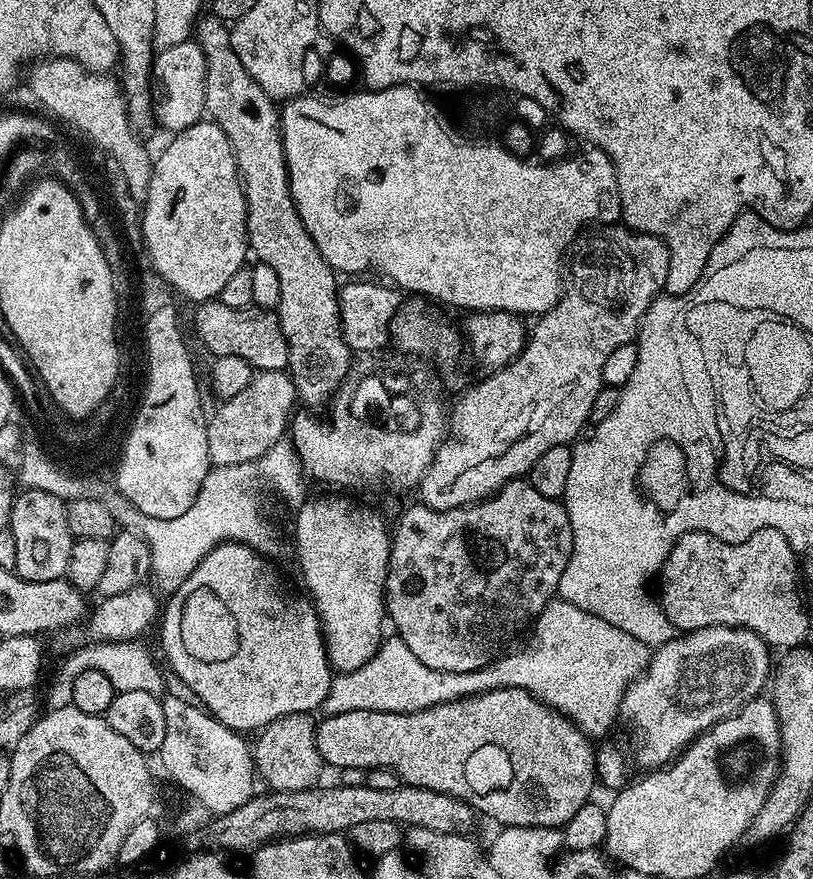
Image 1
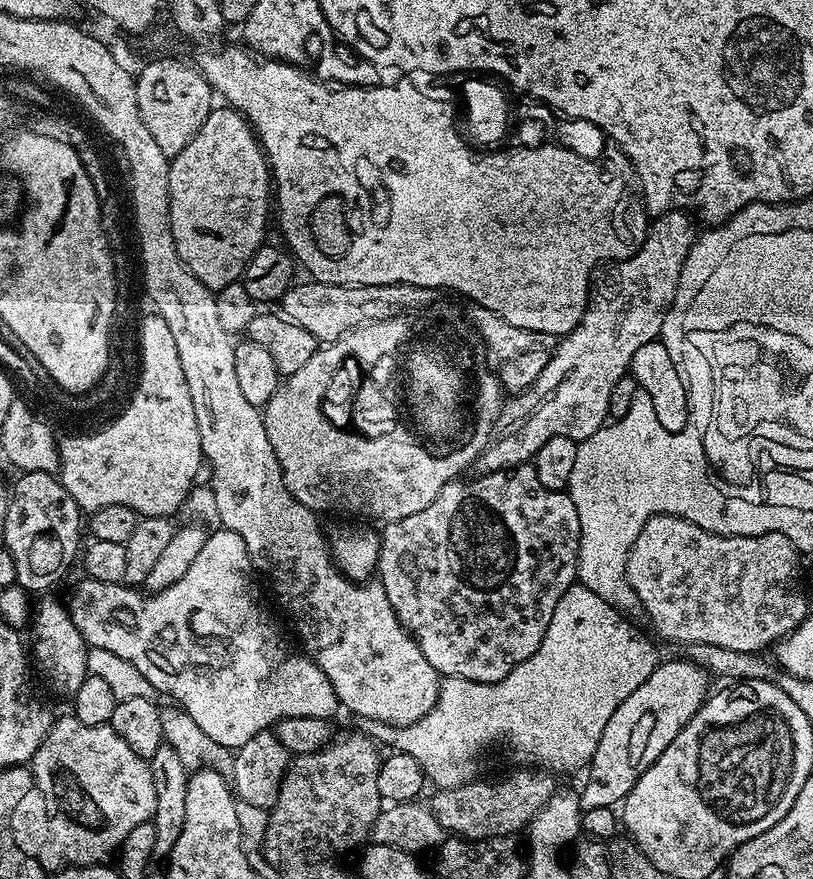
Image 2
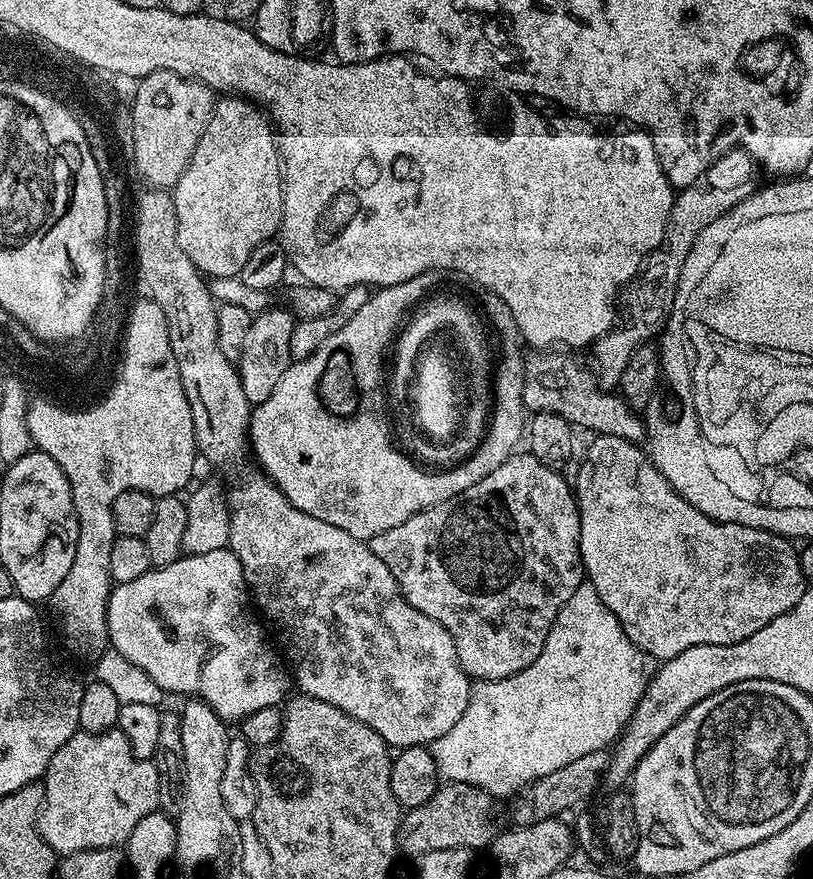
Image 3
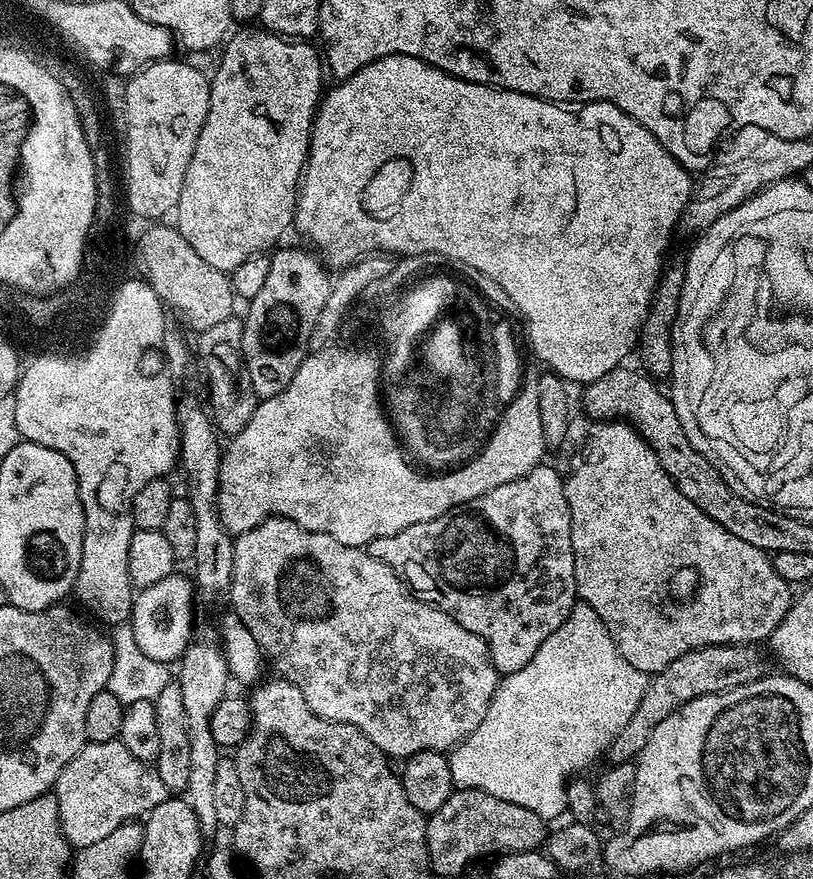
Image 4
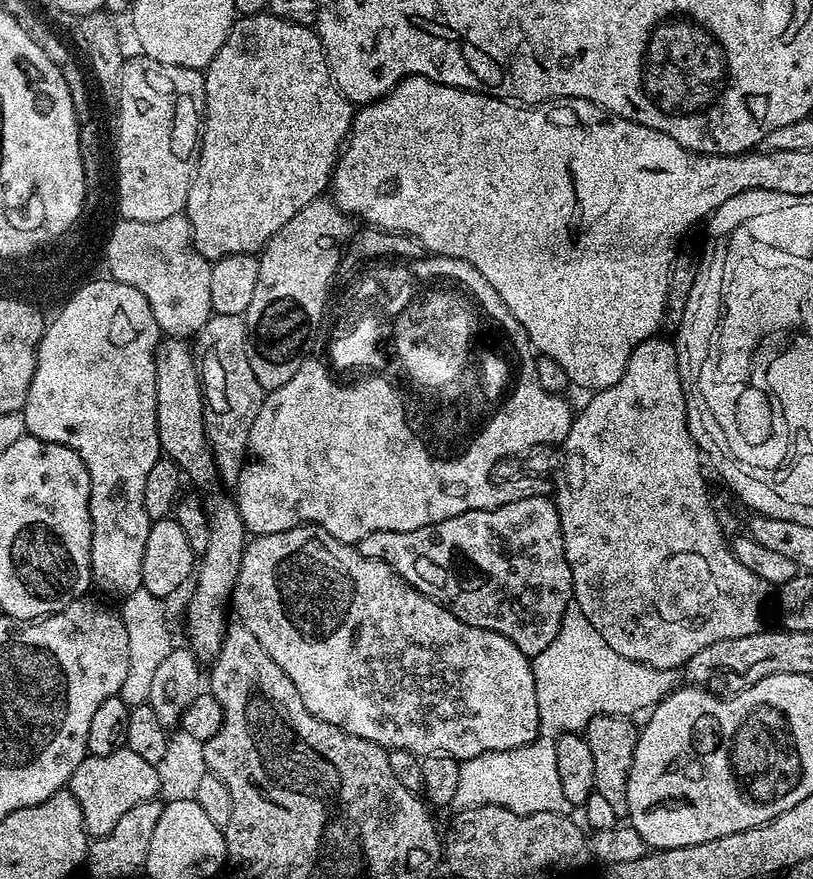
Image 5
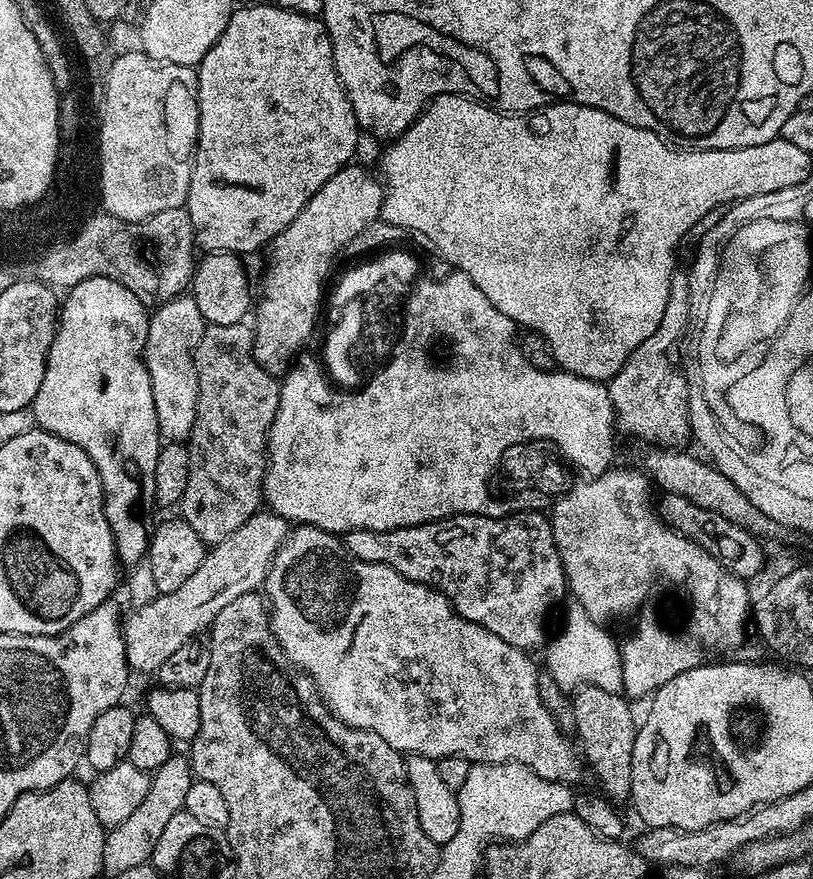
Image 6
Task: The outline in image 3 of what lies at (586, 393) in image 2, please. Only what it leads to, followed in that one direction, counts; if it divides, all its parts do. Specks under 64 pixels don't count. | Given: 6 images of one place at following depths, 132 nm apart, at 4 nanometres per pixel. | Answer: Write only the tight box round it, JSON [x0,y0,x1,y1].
[590,150,758,389]

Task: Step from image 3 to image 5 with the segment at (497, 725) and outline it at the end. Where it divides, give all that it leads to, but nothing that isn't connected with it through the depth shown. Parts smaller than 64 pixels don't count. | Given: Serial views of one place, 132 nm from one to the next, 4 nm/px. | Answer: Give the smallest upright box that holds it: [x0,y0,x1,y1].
[454,602,682,816]

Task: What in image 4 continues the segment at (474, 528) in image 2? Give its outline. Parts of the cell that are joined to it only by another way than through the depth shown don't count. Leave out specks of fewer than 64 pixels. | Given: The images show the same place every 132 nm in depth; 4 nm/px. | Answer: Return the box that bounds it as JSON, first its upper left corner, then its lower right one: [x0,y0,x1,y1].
[366,467,578,676]

